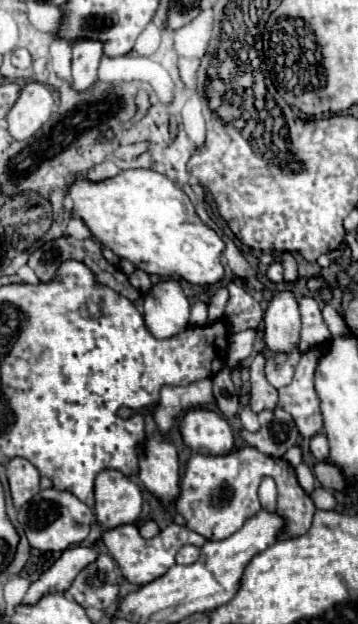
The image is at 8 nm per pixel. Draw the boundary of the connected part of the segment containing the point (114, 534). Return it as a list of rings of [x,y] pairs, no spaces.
[[[125,524],[110,528],[110,530],[102,530],[102,540],[108,548],[108,552],[112,554],[112,558],[116,560],[116,564],[120,566],[122,574],[126,580],[130,580],[132,584],[148,584],[156,578],[160,578],[162,574],[168,572],[170,566],[174,566],[174,556],[176,552],[188,544],[188,528],[186,526],[178,526],[178,524],[170,524],[164,530],[160,530],[154,538],[144,540],[139,534],[135,524]]]

